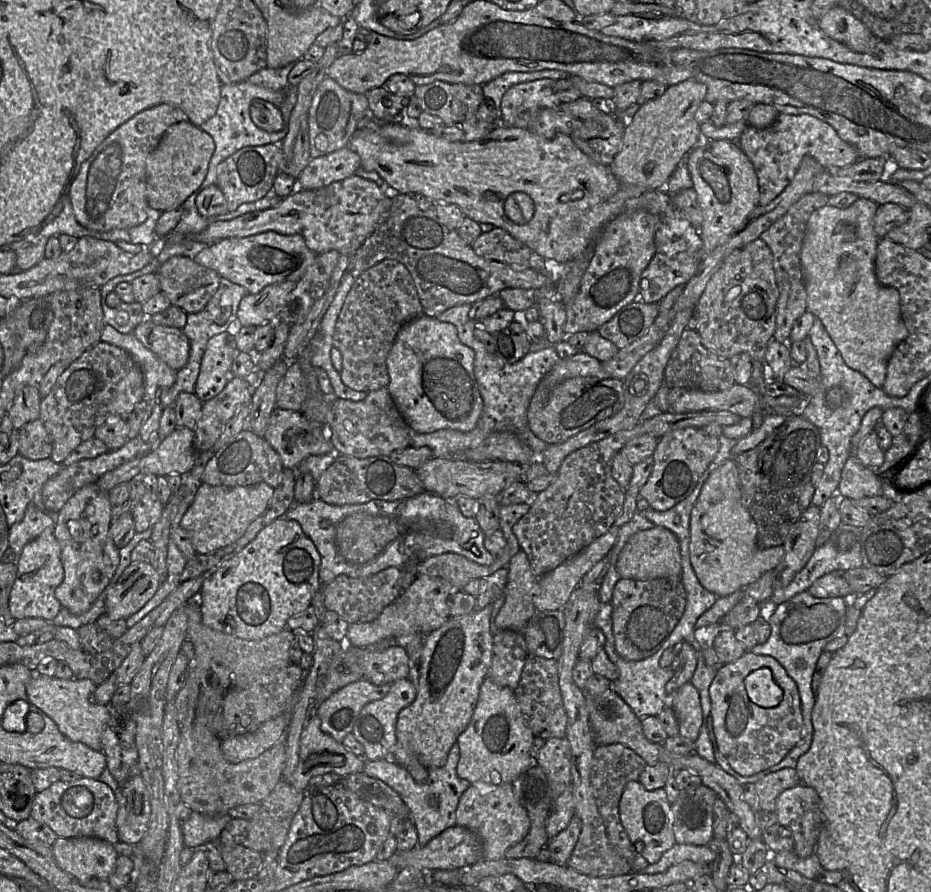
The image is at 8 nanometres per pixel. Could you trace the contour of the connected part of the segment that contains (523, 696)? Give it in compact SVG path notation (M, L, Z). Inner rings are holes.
M528 655L514 692L523 718L535 737L546 740L566 736L567 715L559 686L557 660Z

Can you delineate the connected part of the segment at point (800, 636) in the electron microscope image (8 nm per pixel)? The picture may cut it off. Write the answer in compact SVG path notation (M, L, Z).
M807 590L800 592L791 599L776 606L769 617L771 633L768 640L763 644L755 645L750 651L757 655L771 656L775 658L786 670L788 675L797 685L801 711L803 717L802 738L799 743L776 765L769 767L752 776L741 776L734 771L727 760L718 749L714 734L713 718L710 714L707 721L707 730L716 763L729 775L733 776L741 785L755 784L770 773L774 773L783 768L796 768L800 756L805 754L811 746L813 738L812 709L814 706L814 695L811 689L813 672L819 656L826 644L837 637L844 635L846 625L846 611L850 598L830 597L816 598Z

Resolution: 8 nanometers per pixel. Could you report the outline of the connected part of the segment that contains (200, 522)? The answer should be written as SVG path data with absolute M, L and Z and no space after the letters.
M264 482L234 487L202 483L179 525L190 533L197 554L214 552L230 545L245 533L249 525L266 509L274 489Z

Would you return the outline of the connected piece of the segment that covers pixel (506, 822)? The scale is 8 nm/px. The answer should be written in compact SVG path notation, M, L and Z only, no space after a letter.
M511 783L486 784L478 789L471 784L460 796L456 811L456 824L477 834L483 848L483 860L500 860L506 851L522 841L529 832L530 818L519 803Z

